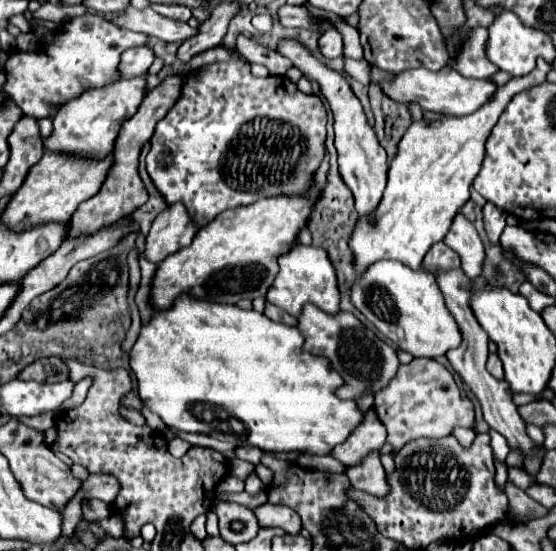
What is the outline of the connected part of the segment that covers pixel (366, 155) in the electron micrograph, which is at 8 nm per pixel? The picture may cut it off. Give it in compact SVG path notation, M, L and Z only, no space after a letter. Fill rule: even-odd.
M286 37L280 39L278 43L278 53L288 57L294 67L298 67L306 79L316 81L320 87L320 93L326 97L332 113L334 113L334 131L336 131L336 149L338 149L338 165L340 165L340 175L344 179L344 183L348 185L348 189L352 191L354 199L356 199L356 211L358 215L368 215L372 213L372 209L376 209L376 205L382 199L382 193L386 189L386 173L388 173L388 155L384 153L384 147L378 143L378 137L374 133L374 129L368 125L364 109L358 101L358 97L354 95L352 87L348 85L344 73L328 67L324 63L324 59L316 57L306 43Z

